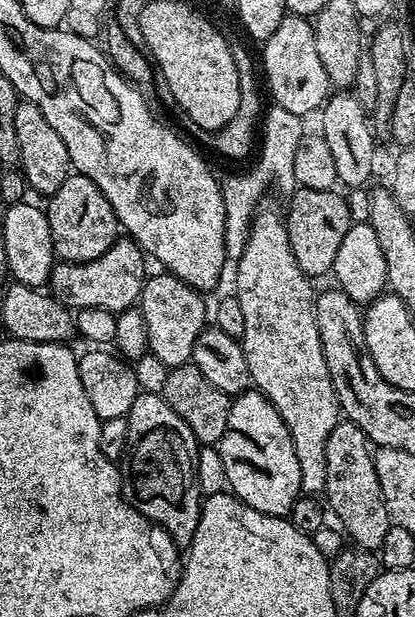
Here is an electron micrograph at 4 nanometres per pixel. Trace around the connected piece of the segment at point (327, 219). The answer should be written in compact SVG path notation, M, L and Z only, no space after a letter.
M333 189L292 190L293 198L289 201L289 210L284 210L283 220L287 227L287 235L291 239L291 251L295 255L295 263L310 279L318 279L326 273L332 274L335 255L343 243L343 235L347 235L349 226L354 224L348 211L346 198Z

